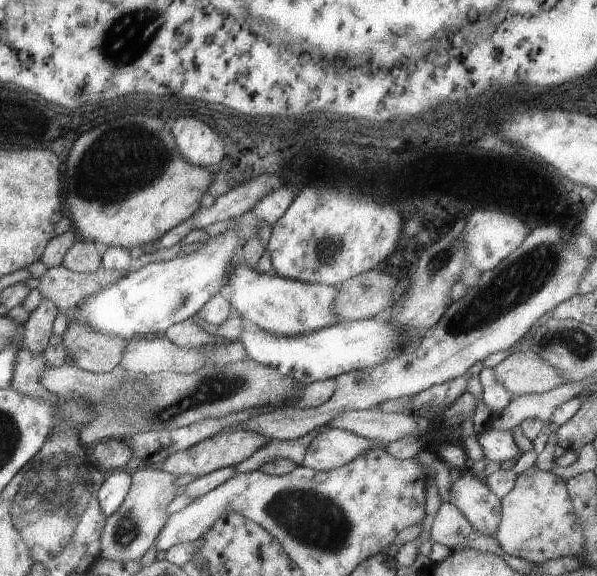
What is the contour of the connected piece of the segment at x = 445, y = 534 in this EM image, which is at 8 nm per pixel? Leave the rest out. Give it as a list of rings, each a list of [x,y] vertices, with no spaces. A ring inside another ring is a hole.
[[[447,501],[438,507],[431,527],[431,541],[438,542],[451,549],[473,532],[471,523],[461,511]]]

